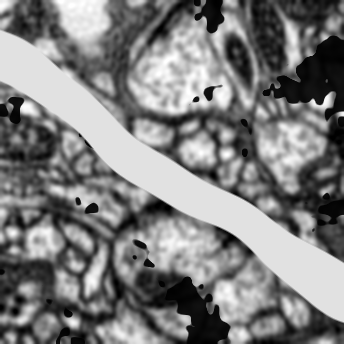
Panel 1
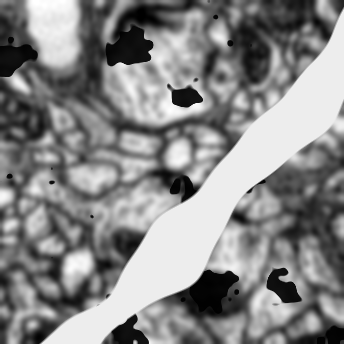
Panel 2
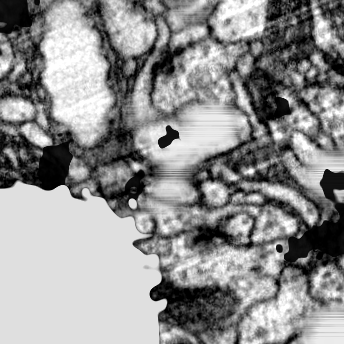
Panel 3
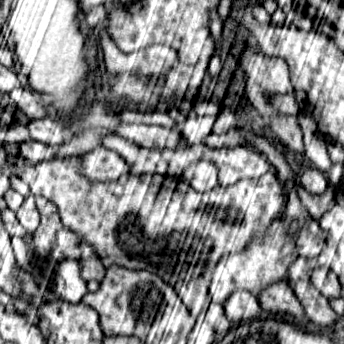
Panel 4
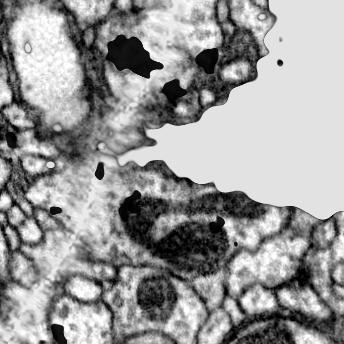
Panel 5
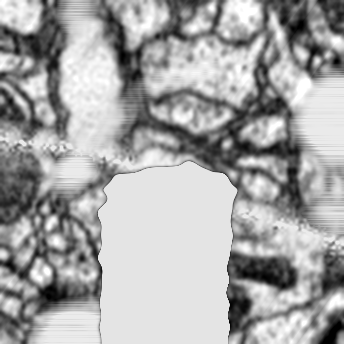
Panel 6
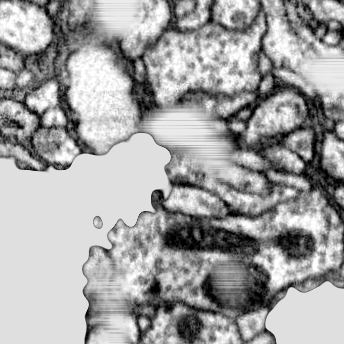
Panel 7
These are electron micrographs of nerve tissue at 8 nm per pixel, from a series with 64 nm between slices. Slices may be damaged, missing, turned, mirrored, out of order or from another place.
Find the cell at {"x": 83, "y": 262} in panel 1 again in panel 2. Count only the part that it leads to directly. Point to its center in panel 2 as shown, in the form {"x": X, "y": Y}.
{"x": 53, "y": 246}

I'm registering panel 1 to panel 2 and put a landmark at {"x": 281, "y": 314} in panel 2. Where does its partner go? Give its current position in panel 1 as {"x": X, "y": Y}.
{"x": 250, "y": 315}

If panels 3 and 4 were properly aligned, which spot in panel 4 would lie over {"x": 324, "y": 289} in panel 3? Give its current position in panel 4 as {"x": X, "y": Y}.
{"x": 290, "y": 233}

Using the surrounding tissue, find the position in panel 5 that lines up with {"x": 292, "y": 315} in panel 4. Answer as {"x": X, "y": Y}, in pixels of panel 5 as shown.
{"x": 304, "y": 303}

